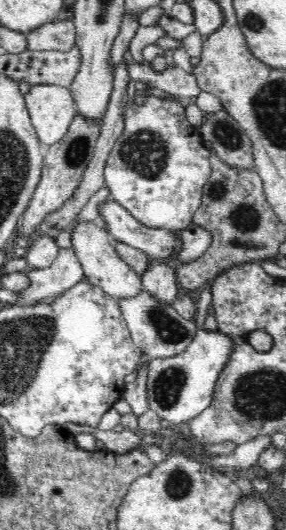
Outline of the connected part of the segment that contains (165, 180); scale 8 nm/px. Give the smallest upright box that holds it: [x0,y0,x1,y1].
[103,97,210,233]

